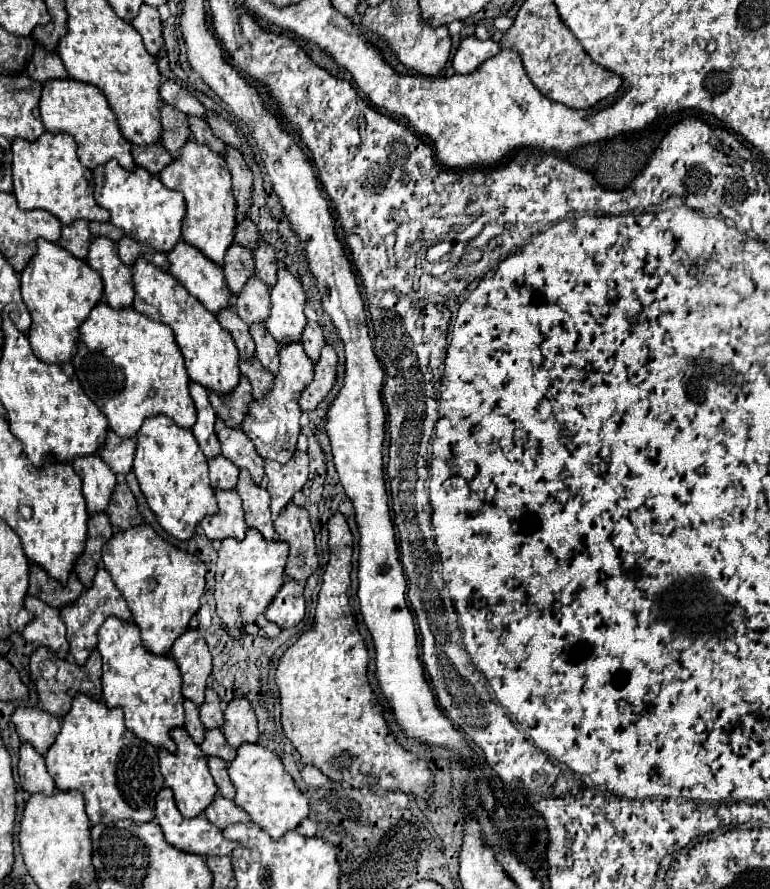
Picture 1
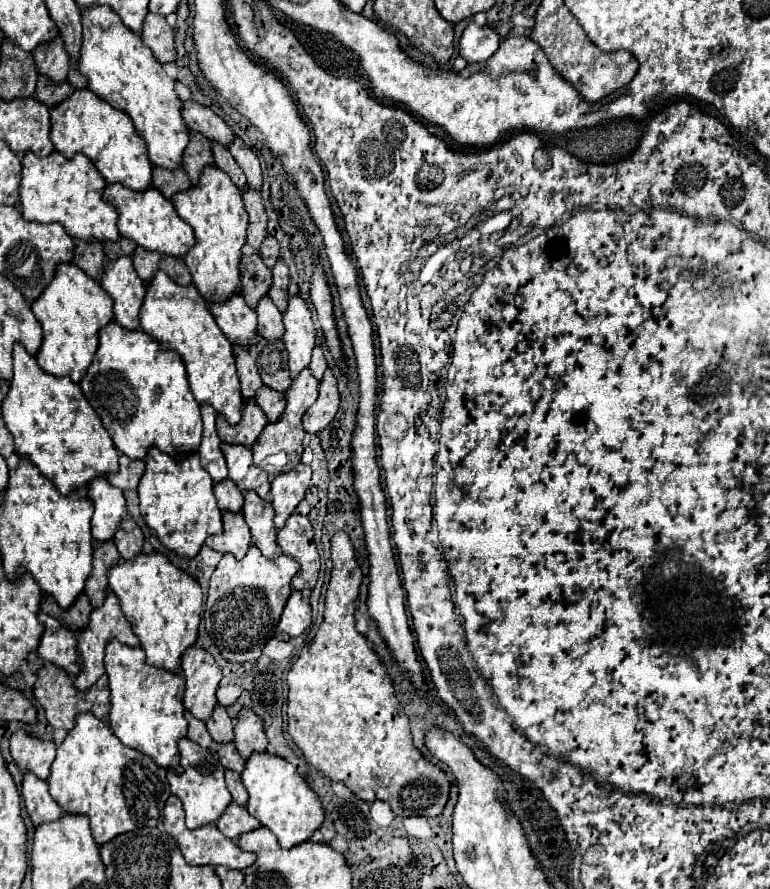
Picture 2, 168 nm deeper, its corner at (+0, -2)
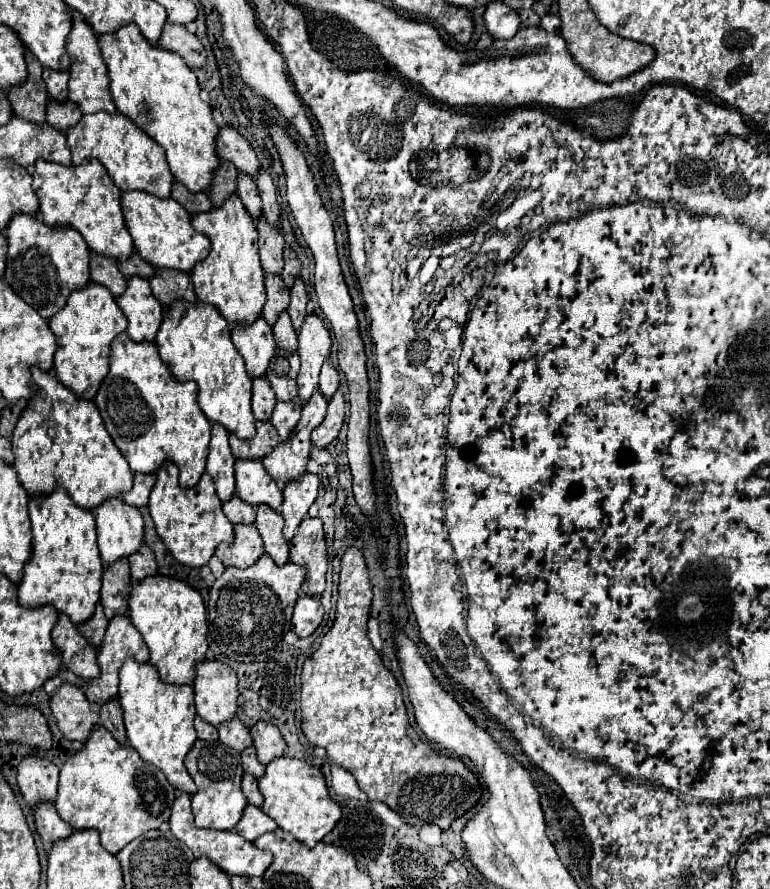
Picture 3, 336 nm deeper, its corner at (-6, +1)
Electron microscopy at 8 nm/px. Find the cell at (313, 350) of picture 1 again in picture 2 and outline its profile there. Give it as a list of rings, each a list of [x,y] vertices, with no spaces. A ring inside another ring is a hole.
[[[315,346],[315,350],[313,350],[313,360],[311,360],[311,372],[313,372],[313,376],[321,382],[321,378],[323,378],[323,374],[325,374],[325,370],[327,370],[327,362],[325,362],[325,356],[323,356],[323,350],[319,348],[319,346]]]

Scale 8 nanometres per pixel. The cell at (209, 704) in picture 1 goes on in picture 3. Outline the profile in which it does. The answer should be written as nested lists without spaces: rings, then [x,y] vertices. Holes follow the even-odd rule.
[[[237,717],[221,723],[217,727],[217,731],[219,731],[219,741],[225,743],[225,745],[229,745],[229,747],[233,747],[235,751],[243,751],[245,747],[251,745],[249,729]]]

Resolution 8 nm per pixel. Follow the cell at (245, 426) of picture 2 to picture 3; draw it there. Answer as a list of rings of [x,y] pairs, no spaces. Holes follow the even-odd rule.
[[[257,421],[257,433],[253,439],[239,439],[235,433],[229,435],[229,445],[239,459],[263,459],[279,443],[277,429],[269,421]]]

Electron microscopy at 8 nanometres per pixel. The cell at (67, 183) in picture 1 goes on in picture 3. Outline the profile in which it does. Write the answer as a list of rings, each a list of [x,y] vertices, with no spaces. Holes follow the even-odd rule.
[[[39,159],[33,171],[33,191],[39,197],[39,215],[45,225],[71,225],[87,241],[89,249],[119,259],[133,251],[133,239],[121,213],[121,191],[107,175],[107,169],[95,159],[87,165],[61,165]]]

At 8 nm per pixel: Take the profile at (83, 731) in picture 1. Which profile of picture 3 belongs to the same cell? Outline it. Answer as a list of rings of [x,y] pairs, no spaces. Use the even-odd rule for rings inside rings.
[[[95,725],[83,747],[61,767],[55,807],[59,815],[71,823],[73,829],[97,829],[101,833],[101,845],[115,855],[119,849],[123,849],[123,845],[143,835],[145,831],[159,829],[159,825],[169,819],[173,801],[175,787],[155,765],[143,761],[131,745],[119,743],[103,725]]]

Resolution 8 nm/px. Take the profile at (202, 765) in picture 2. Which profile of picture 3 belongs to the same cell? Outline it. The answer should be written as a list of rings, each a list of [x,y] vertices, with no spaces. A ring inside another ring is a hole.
[[[197,739],[185,757],[185,767],[197,785],[197,793],[191,795],[195,825],[201,829],[233,829],[243,807],[247,805],[247,799],[241,793],[243,767],[239,753],[223,743],[207,743]]]

